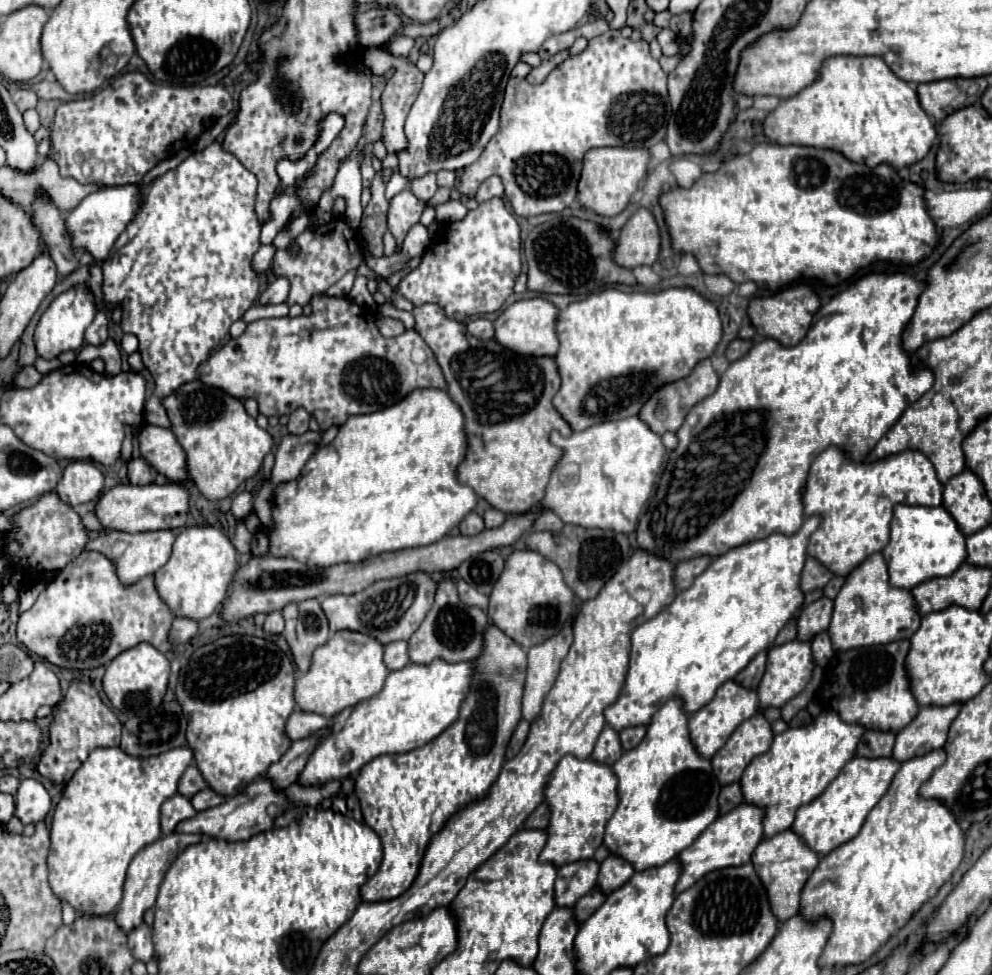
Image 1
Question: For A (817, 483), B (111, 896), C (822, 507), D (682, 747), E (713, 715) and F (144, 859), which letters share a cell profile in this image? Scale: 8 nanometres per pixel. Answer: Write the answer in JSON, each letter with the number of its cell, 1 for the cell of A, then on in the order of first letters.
{"A":1,"B":2,"C":1,"D":3,"E":4,"F":5}

